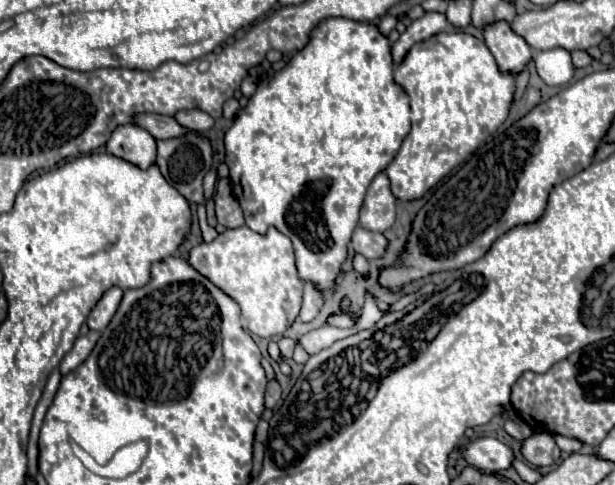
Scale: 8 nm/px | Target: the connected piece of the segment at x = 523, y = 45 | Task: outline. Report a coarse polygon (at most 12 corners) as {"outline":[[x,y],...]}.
{"outline":[[509,22],[487,24],[483,38],[503,72],[529,64],[531,48]]}

